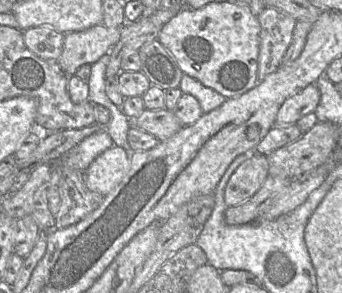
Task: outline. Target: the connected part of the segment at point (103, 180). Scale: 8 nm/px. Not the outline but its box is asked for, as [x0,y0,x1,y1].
[84,145,130,196]

